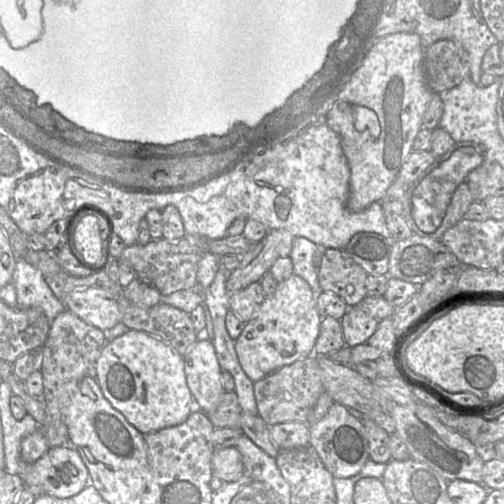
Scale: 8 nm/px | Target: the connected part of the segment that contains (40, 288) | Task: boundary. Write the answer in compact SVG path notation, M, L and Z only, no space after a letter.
M17 258L12 281L17 293L17 306L21 309L40 308L50 324L67 308L52 292L40 270L25 259Z

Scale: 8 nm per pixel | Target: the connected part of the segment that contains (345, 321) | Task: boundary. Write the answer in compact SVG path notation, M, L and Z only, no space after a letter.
M348 307L340 319L343 338L347 347L364 343L376 331L379 321L359 307Z

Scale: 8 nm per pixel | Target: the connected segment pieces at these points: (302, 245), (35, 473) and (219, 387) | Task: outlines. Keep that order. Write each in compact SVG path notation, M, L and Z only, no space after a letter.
M295 237L290 258L293 274L303 278L311 287L315 300L324 292L318 279L318 267L315 256L322 255L323 249L305 237Z
M72 446L52 447L37 461L28 467L27 472L22 477L25 488L34 490L35 494L47 494L57 498L70 498L80 493L90 482L89 471L83 462L79 451Z
M198 340L184 355L187 386L204 413L214 412L225 393L222 371L210 340Z

